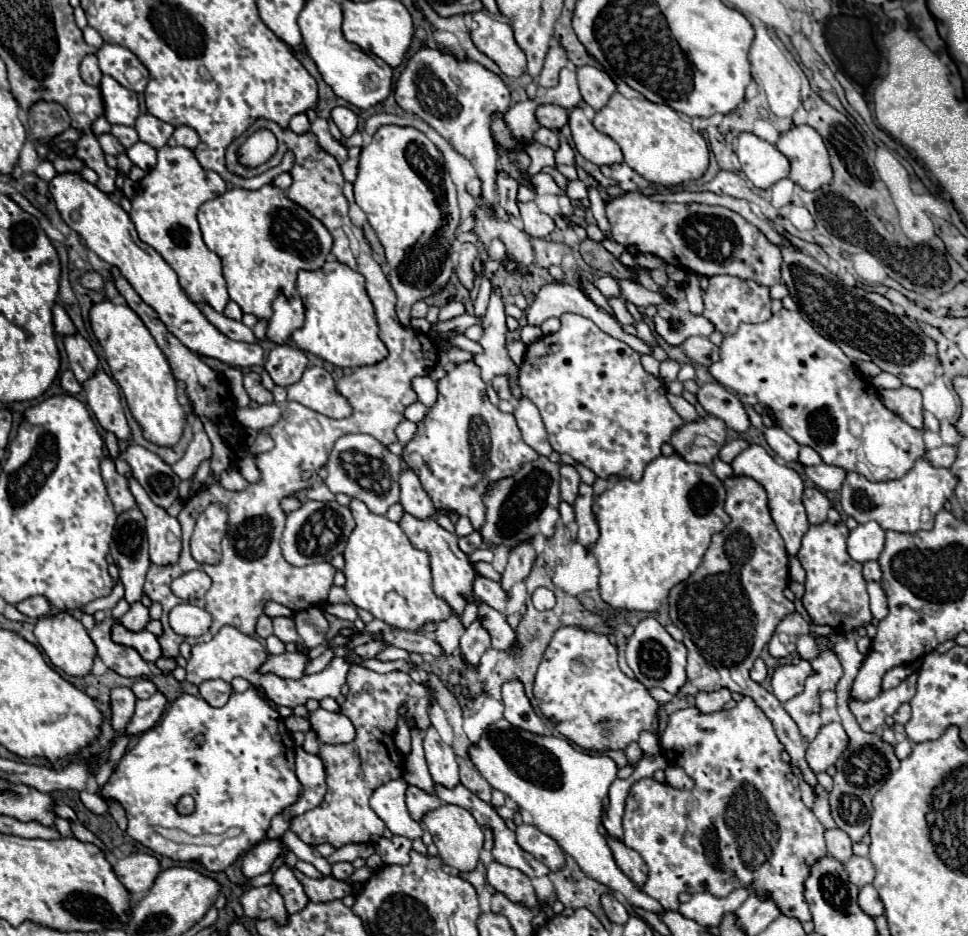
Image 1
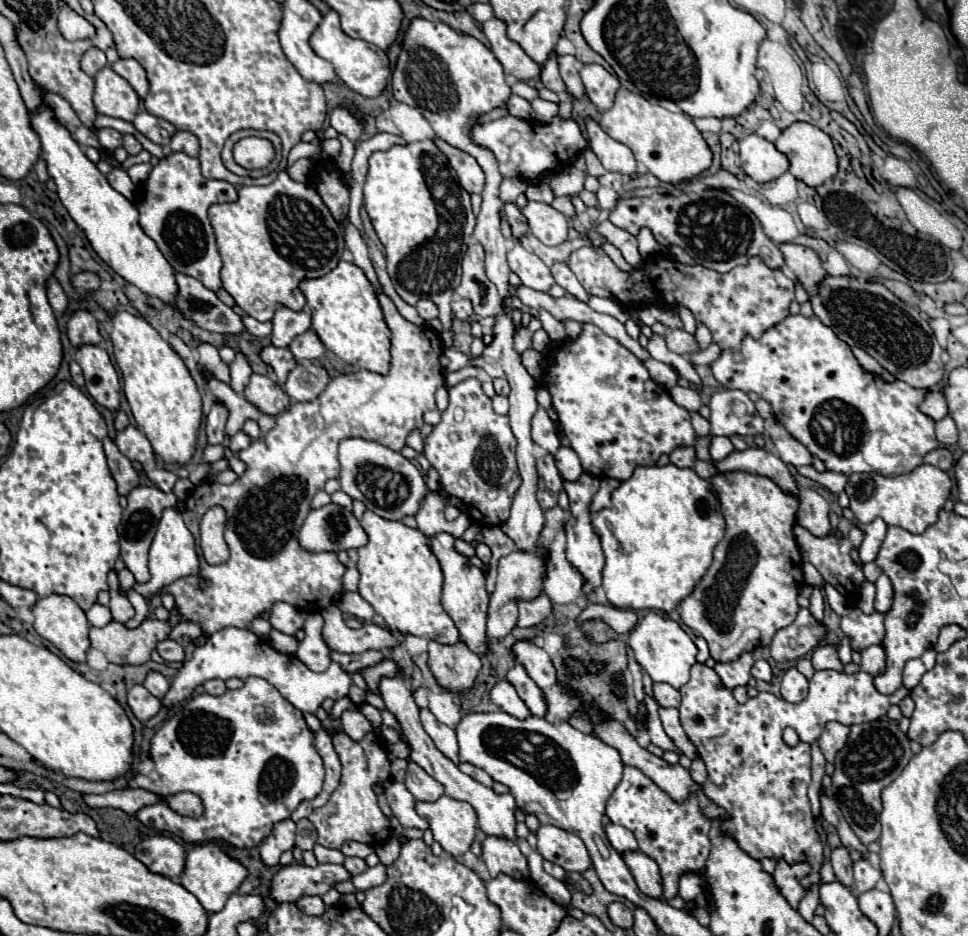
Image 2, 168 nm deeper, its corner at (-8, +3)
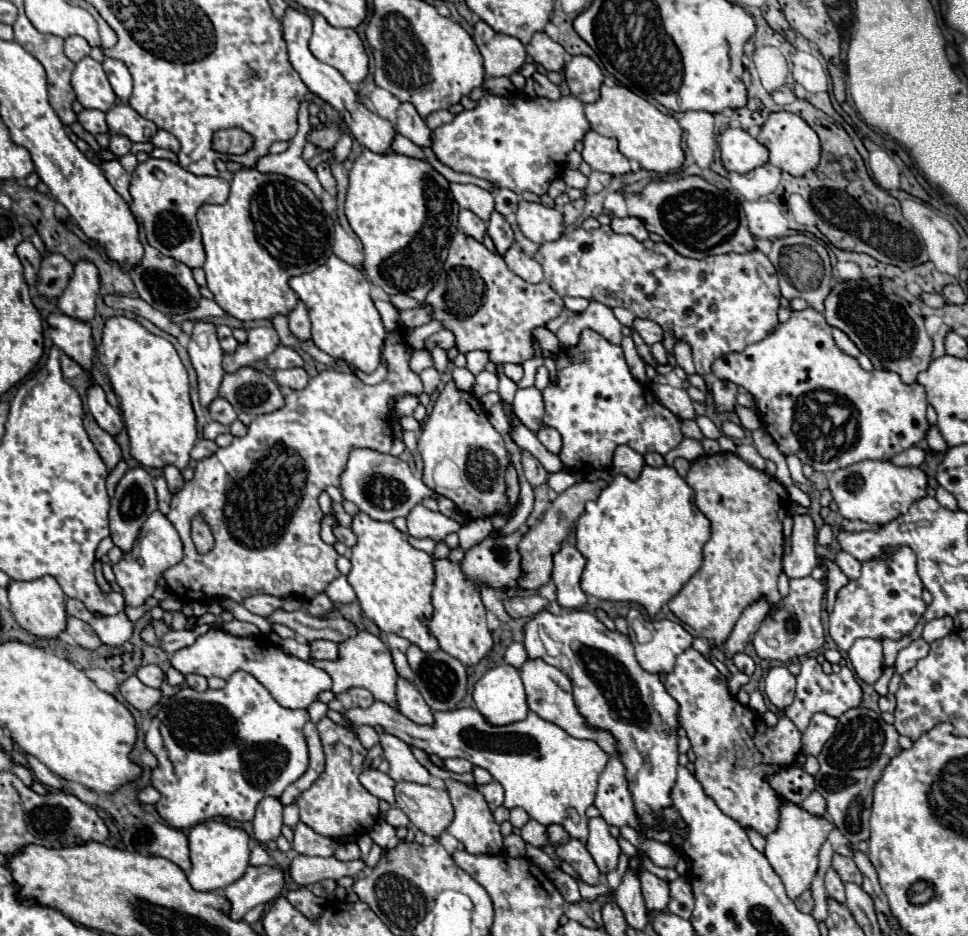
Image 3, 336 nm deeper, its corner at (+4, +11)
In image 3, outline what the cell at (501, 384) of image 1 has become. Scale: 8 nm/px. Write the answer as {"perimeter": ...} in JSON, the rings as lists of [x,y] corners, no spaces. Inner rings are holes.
{"perimeter":[[[482,370],[478,376],[476,376],[476,382],[474,382],[474,388],[472,388],[472,394],[476,398],[488,394],[488,392],[494,392],[498,390],[498,376],[492,374],[492,372],[486,372]]]}

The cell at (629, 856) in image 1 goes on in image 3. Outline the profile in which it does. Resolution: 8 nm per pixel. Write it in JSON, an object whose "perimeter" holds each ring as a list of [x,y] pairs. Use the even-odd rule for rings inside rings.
{"perimeter":[[[642,870],[640,872],[640,882],[642,882],[642,896],[646,902],[646,908],[650,912],[662,912],[668,906],[670,900],[670,888],[668,882],[656,878],[654,874]]]}

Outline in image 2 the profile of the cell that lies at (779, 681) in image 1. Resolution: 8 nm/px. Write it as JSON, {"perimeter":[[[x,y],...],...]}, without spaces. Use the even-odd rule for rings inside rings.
{"perimeter":[[[796,668],[786,670],[782,684],[780,684],[780,694],[786,702],[802,702],[808,694],[808,680],[804,674],[800,674]]]}

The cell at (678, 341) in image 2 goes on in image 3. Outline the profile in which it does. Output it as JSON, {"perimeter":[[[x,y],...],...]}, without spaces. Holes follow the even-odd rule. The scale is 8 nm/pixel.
{"perimeter":[[[636,318],[636,320],[632,322],[632,330],[636,330],[648,346],[652,346],[654,342],[660,342],[662,330],[660,330],[660,326],[656,326],[656,322],[648,322],[648,320]]]}

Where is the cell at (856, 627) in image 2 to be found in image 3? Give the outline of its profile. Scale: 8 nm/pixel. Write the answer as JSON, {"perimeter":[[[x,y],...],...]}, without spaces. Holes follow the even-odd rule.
{"perimeter":[[[890,546],[884,548],[886,558],[872,558],[862,562],[862,574],[856,580],[848,580],[836,594],[834,610],[830,616],[830,636],[838,644],[842,652],[848,652],[858,638],[890,638],[900,640],[908,636],[914,626],[920,622],[922,614],[926,612],[926,604],[922,600],[922,580],[916,572],[916,554],[908,546]]]}

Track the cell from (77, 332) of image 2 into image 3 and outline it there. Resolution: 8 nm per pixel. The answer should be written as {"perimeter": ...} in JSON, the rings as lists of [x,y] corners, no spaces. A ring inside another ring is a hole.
{"perimeter":[[[78,260],[74,264],[74,274],[68,280],[66,290],[58,298],[58,310],[76,320],[92,320],[96,298],[100,290],[100,276],[96,264],[90,260]]]}

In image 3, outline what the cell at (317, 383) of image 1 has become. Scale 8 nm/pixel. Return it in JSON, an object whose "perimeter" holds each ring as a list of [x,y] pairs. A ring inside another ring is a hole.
{"perimeter":[[[288,368],[288,370],[276,370],[274,378],[280,386],[288,386],[292,390],[302,390],[308,384],[308,374],[304,368]]]}

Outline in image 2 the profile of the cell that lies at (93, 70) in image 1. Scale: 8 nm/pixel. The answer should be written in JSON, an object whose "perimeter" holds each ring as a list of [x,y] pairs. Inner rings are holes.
{"perimeter":[[[90,48],[84,56],[82,56],[82,70],[88,76],[94,76],[98,70],[102,70],[106,66],[106,56],[102,50],[98,48]]]}

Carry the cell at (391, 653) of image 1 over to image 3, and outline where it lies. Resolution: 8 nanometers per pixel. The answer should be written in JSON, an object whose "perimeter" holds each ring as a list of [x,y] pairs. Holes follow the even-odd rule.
{"perimeter":[[[210,630],[208,634],[196,638],[192,646],[178,650],[172,656],[172,666],[182,674],[194,672],[206,678],[218,676],[224,680],[228,680],[236,670],[250,672],[260,684],[270,690],[276,702],[284,708],[308,708],[320,692],[332,688],[332,678],[324,670],[282,652],[270,640],[266,642],[266,638],[238,638],[224,630]]]}

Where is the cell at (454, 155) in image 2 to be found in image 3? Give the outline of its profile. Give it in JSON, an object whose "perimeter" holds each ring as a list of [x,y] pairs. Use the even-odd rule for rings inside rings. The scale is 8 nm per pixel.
{"perimeter":[[[402,102],[398,106],[396,130],[402,136],[410,138],[418,146],[428,146],[428,134],[432,134],[430,128],[424,124],[424,120],[420,118],[420,114],[416,112],[416,108],[410,102]]]}

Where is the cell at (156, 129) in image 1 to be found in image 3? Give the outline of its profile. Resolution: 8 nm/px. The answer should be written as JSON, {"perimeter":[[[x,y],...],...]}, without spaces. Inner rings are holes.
{"perimeter":[[[128,104],[112,106],[106,112],[106,124],[112,136],[120,134],[130,138],[130,142],[146,142],[158,132],[154,122],[136,114],[136,110],[132,110]]]}

